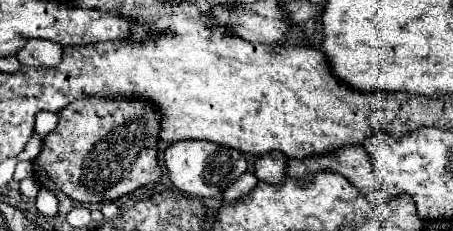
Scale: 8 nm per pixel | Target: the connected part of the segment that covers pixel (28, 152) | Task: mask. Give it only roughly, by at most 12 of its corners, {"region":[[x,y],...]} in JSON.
{"region":[[34,133],[18,153],[20,161],[32,161],[40,153],[42,137]]}

